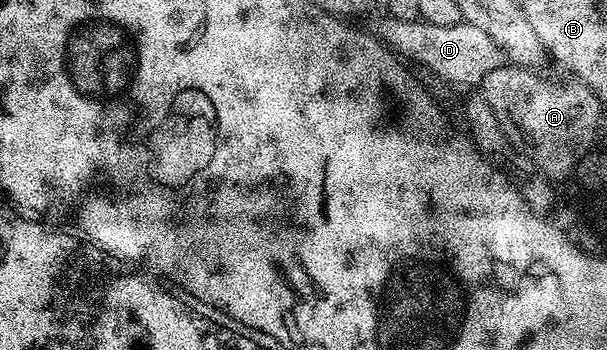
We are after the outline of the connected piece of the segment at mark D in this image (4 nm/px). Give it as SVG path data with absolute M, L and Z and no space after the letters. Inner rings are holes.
M385 18L379 31L382 44L393 49L398 56L406 61L414 60L414 65L430 68L437 76L438 81L446 80L449 84L473 84L479 86L487 74L499 70L503 66L503 53L485 31L479 26L467 23L455 26L435 26L426 20L415 22L399 22L392 18Z

